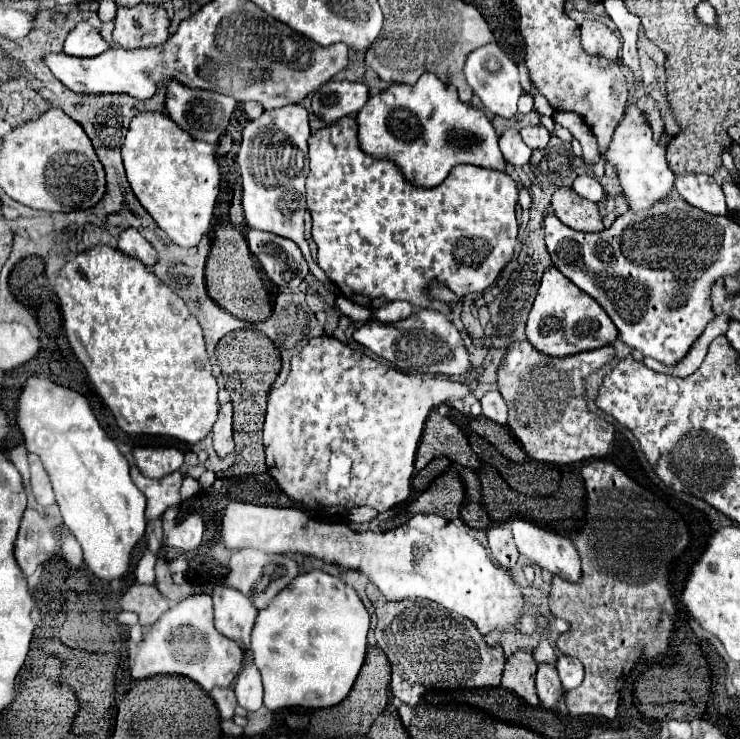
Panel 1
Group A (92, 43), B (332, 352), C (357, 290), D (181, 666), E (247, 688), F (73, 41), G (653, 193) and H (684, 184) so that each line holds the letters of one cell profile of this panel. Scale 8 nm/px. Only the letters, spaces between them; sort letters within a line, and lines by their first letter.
A F
B
C
D
E
G
H

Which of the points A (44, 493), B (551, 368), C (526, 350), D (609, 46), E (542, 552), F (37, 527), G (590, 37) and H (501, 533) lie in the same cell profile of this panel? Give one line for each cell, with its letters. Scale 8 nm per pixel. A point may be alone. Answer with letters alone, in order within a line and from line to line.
A
B C
D G
E
F
H

